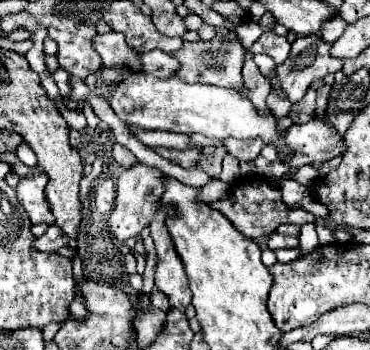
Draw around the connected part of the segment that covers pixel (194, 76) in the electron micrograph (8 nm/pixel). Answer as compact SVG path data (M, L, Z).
M214 36L210 42L184 42L184 46L178 52L174 52L174 56L180 60L178 78L182 78L184 82L240 88L242 86L244 52L246 50L234 36L228 36L226 40L222 40L220 36Z

